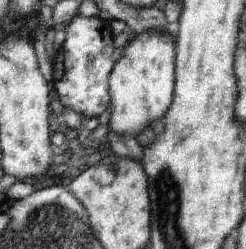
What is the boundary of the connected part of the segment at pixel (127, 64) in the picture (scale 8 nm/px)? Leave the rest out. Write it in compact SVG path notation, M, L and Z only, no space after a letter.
M165 30L141 32L129 42L109 75L110 106L104 120L117 136L141 134L151 122L162 120L173 100L175 82L175 37Z

